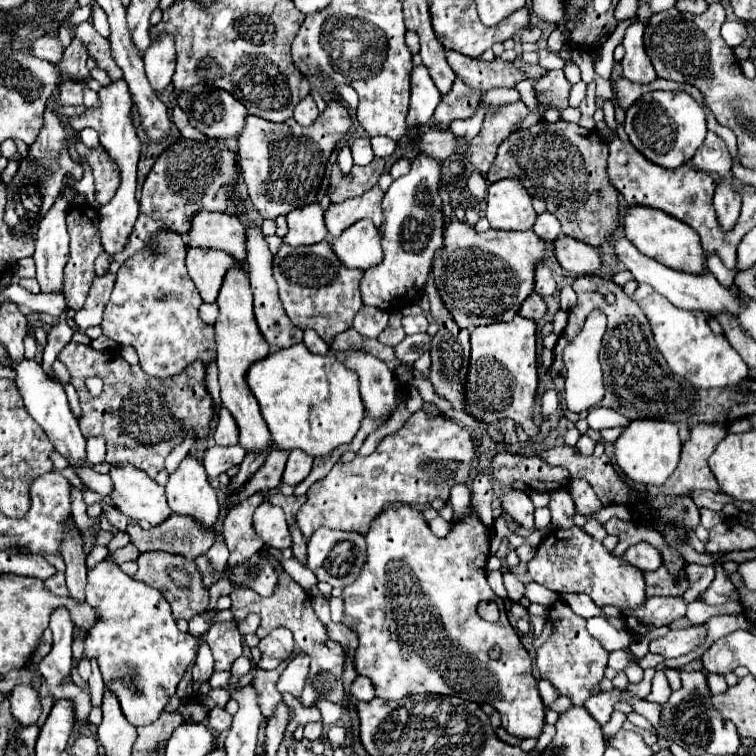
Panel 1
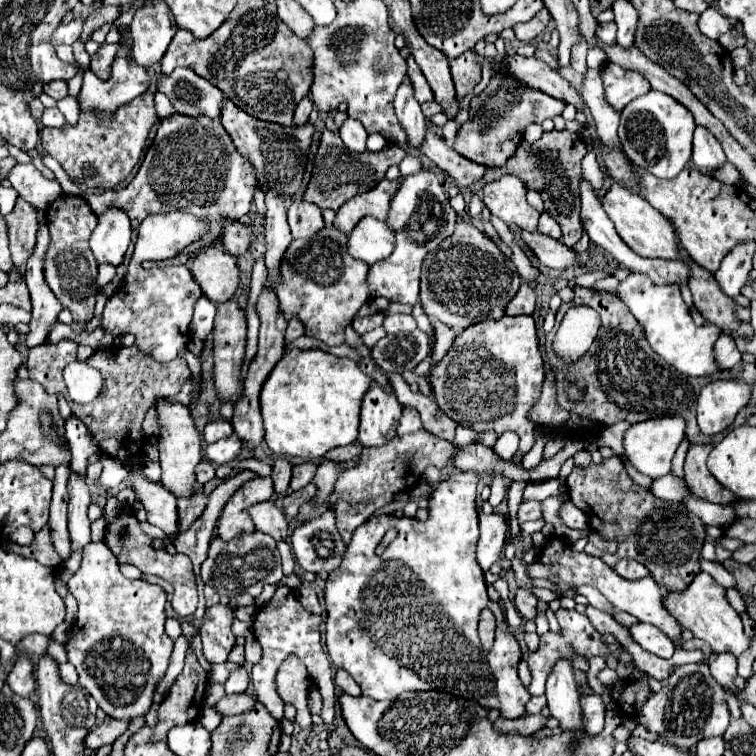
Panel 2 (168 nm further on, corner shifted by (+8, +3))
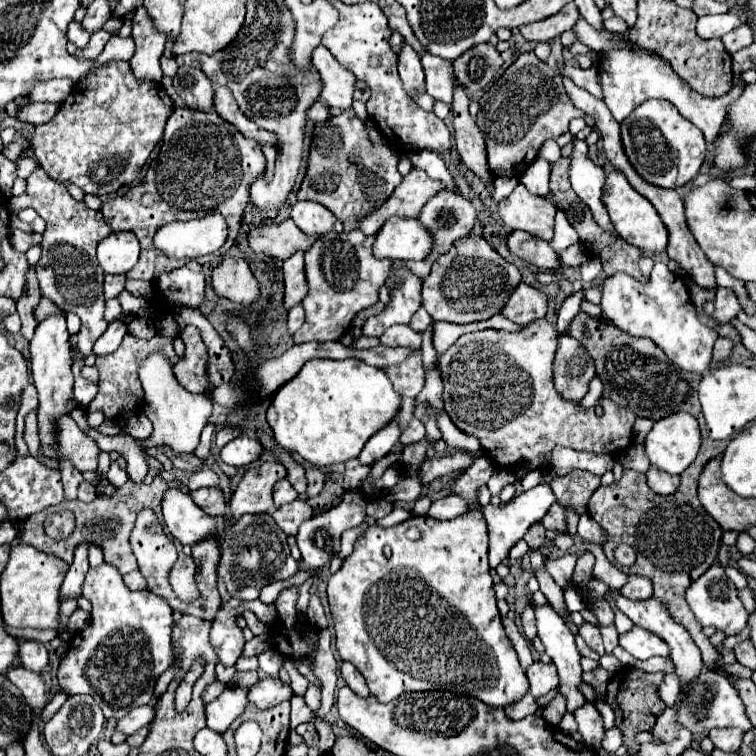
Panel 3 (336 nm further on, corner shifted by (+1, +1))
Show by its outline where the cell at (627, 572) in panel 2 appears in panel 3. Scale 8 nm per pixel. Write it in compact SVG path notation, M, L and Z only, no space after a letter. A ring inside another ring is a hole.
M627 574L627 584L621 588L621 594L633 600L645 600L653 596L653 588L651 588L651 580L647 580L645 576L635 576L635 574Z

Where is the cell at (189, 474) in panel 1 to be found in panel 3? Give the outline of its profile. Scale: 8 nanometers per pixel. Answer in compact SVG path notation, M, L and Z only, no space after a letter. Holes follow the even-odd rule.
M151 354L139 368L139 378L145 390L143 412L153 422L153 432L141 442L141 448L148 450L156 446L167 446L173 454L193 454L199 446L203 426L211 416L211 398L205 394L189 394L175 378L171 362L163 354Z

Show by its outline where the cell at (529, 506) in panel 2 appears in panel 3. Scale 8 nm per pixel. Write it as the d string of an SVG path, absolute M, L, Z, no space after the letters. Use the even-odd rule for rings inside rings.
M553 504L549 510L547 510L547 516L543 516L543 522L541 522L547 530L559 530L559 532L567 532L565 528L565 512L563 512L563 506L559 504Z

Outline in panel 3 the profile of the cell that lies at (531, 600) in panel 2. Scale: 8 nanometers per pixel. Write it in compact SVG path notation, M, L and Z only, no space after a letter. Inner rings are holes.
M525 608L521 614L521 622L523 622L523 632L529 640L533 640L537 636L535 632L535 612L531 612L531 608Z

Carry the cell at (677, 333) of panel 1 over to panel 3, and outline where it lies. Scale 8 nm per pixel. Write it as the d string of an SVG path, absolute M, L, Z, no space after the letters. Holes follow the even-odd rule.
M655 262L647 282L639 282L625 272L609 276L603 282L601 308L605 318L611 320L621 330L633 336L651 338L677 368L695 374L701 374L709 368L711 348L713 342L717 340L717 332L699 322L683 280L679 276L673 276L667 270L667 264Z

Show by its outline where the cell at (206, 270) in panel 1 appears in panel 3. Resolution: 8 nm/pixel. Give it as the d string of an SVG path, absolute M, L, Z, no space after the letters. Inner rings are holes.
M223 258L211 268L211 284L217 296L249 306L259 298L257 280L243 258Z

